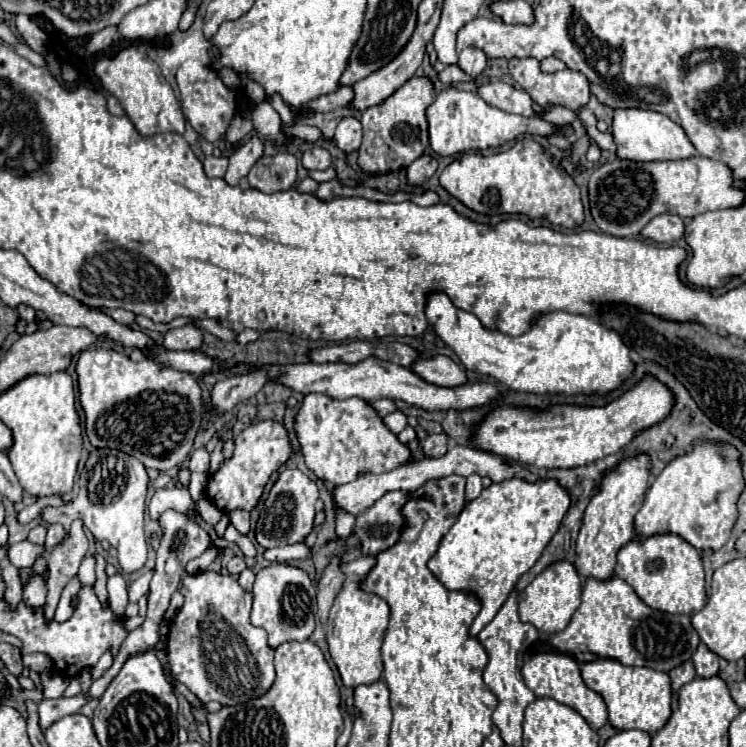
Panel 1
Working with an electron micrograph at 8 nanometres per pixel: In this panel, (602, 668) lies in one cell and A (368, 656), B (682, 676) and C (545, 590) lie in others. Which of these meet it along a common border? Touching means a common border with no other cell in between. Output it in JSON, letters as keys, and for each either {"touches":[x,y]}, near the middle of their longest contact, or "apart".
{"A":"apart","B":{"touches":[670,682]},"C":"apart"}

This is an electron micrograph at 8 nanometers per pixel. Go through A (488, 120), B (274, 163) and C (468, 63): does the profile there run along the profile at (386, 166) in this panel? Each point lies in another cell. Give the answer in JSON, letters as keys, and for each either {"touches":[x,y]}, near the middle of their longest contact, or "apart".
{"A":{"touches":[427,120]},"B":"apart","C":"apart"}

